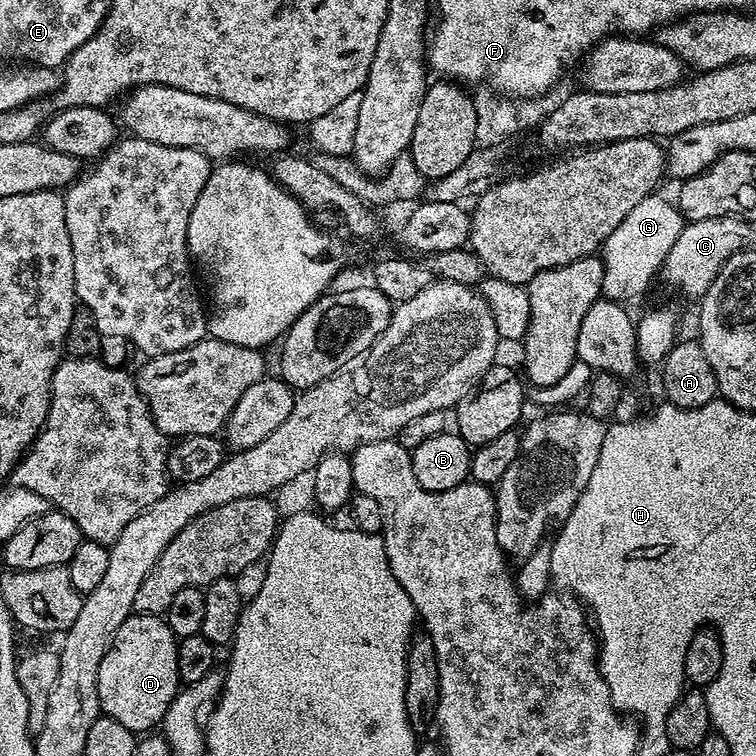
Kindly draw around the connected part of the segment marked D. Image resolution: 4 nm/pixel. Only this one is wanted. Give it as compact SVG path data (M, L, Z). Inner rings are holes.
M137 612L126 618L122 626L114 634L114 642L110 642L110 650L106 650L106 658L102 658L102 666L98 666L98 698L103 715L114 718L114 722L122 722L122 726L137 734L147 733L161 723L177 692L182 685L178 674L178 638L170 630L167 619L163 615L151 616L149 612Z

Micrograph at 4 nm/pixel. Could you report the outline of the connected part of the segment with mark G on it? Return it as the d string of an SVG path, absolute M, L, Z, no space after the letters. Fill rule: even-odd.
M655 192L638 202L629 214L618 224L601 248L603 266L603 297L616 303L642 295L648 288L653 276L661 271L670 248L680 236L686 221L679 207Z

